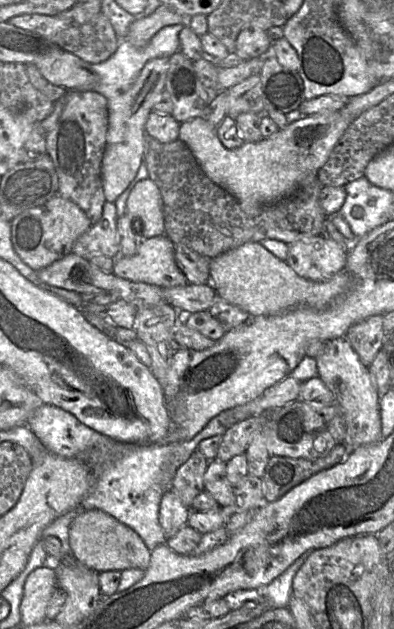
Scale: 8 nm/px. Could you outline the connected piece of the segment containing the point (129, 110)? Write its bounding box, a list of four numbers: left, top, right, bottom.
[101,57,169,203]

